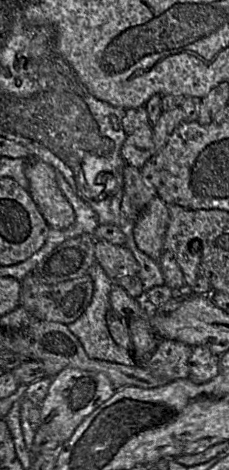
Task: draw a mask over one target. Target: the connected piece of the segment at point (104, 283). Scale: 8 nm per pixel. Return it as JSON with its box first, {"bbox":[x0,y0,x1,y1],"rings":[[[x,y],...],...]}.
{"bbox":[68,263,141,366],"rings":[[[94,263],[88,271],[94,282],[94,292],[92,300],[84,313],[74,322],[68,324],[69,330],[79,339],[86,354],[93,359],[106,360],[114,363],[134,366],[141,365],[134,358],[133,354],[123,347],[119,346],[112,338],[107,323],[106,314],[110,309],[109,295],[113,288],[113,280],[106,274],[104,269],[98,263]]]}

